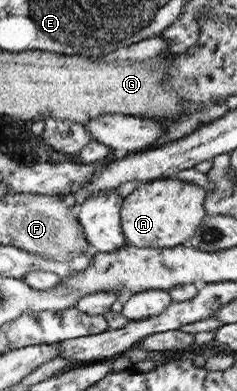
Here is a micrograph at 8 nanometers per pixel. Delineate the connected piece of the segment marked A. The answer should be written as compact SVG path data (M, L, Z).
M174 176L140 182L127 197L122 198L119 217L120 228L125 241L138 248L172 248L186 245L187 240L193 235L195 228L206 214L204 210L205 196L206 191L201 186L177 180Z

